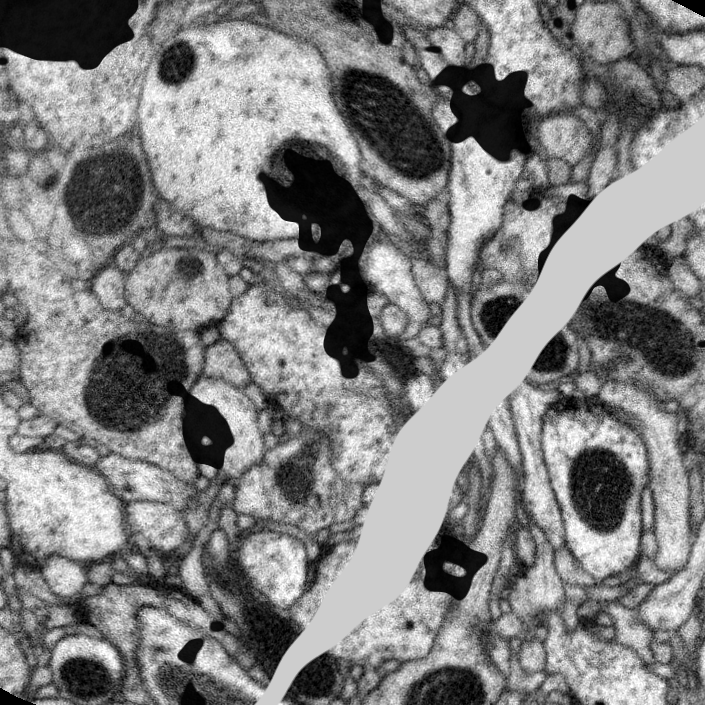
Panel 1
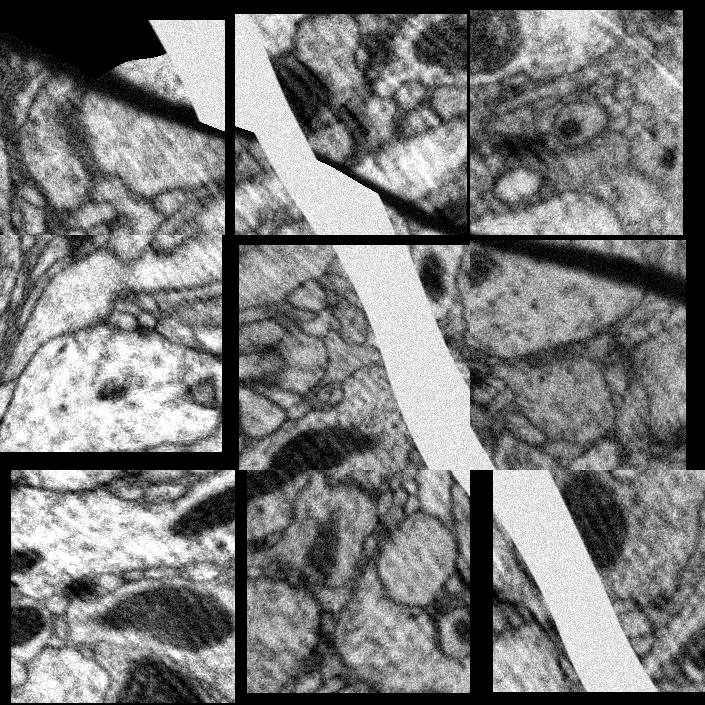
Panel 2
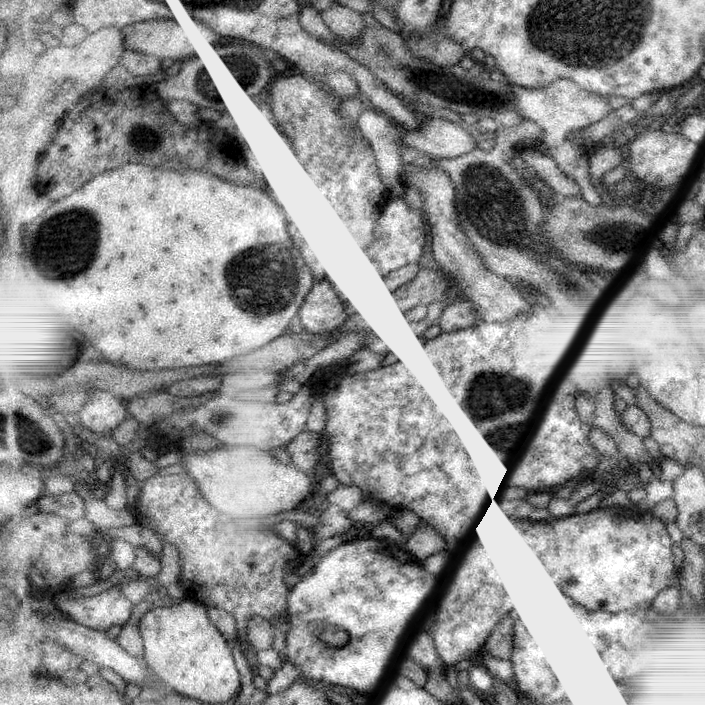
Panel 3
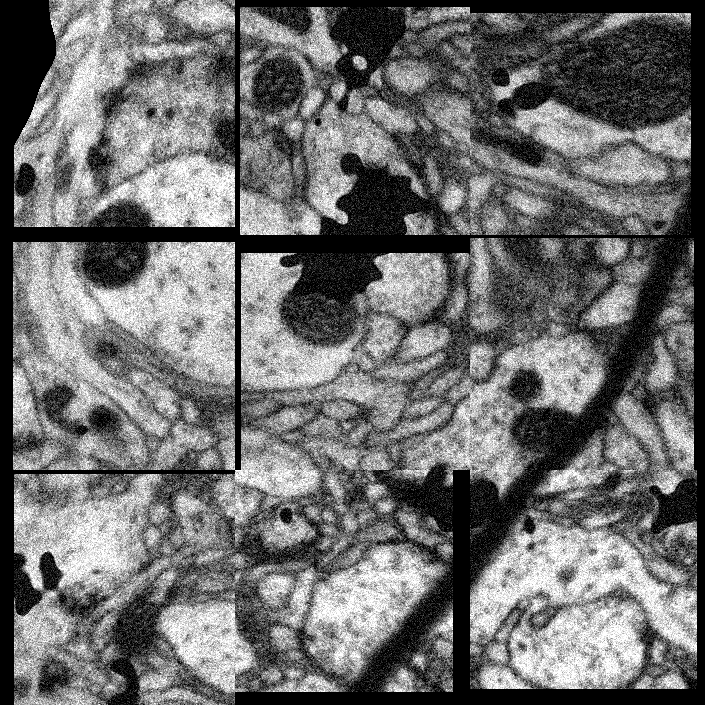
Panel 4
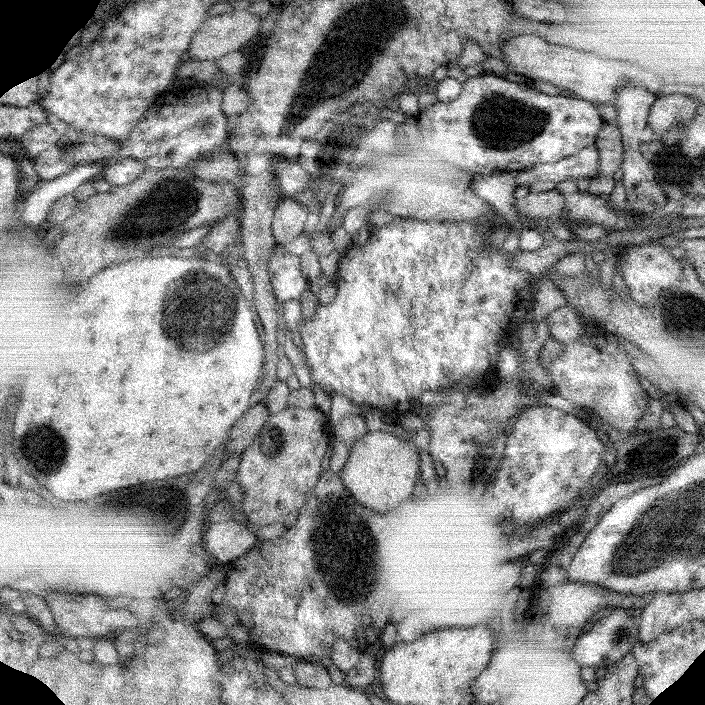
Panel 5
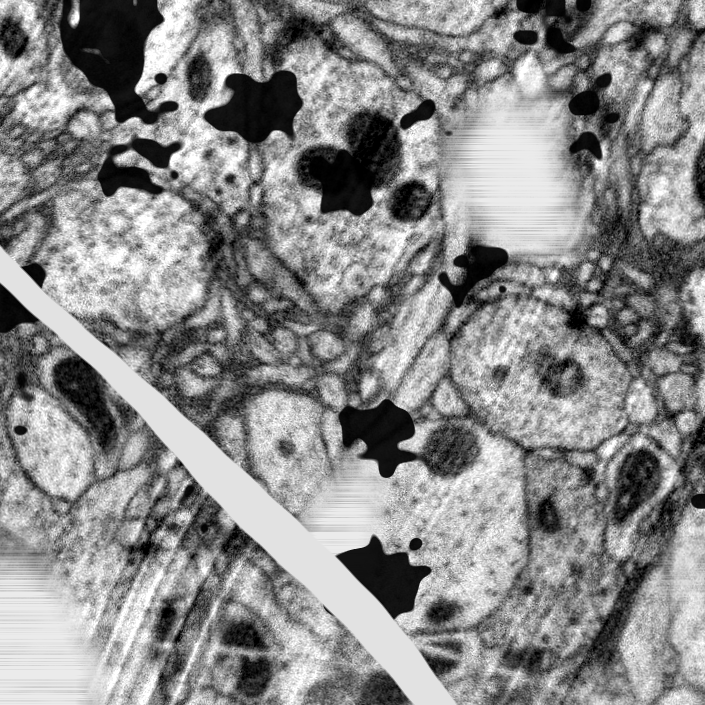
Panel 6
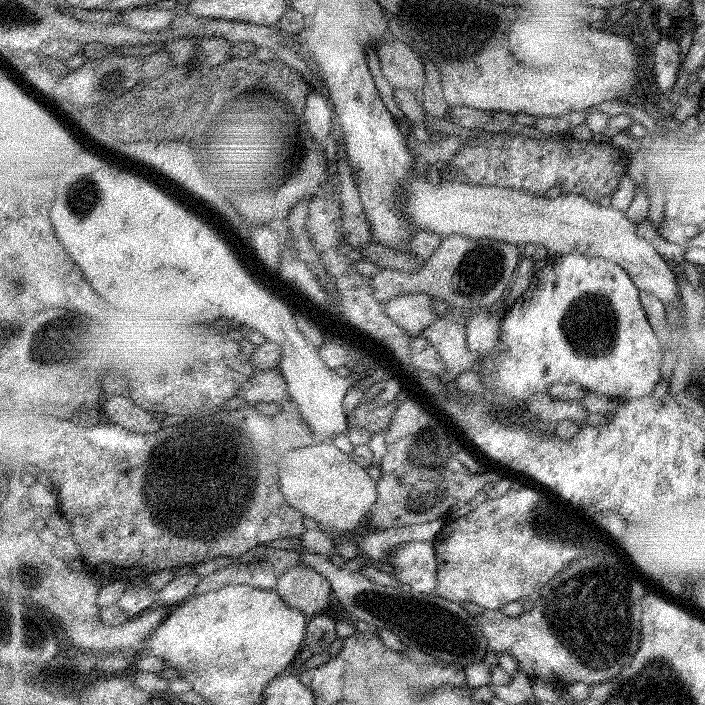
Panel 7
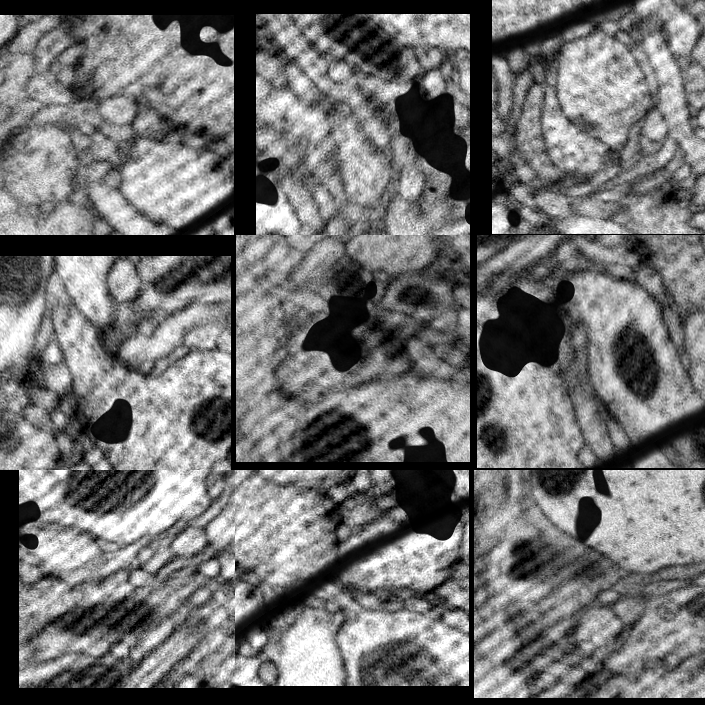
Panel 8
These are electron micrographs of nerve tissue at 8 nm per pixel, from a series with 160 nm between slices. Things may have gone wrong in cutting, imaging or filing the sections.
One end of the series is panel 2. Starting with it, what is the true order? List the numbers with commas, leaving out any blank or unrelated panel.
2, 7, 1, 5, 8, 3, 4, 6

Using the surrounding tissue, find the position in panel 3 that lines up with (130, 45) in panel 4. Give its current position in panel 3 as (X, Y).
(60, 79)

